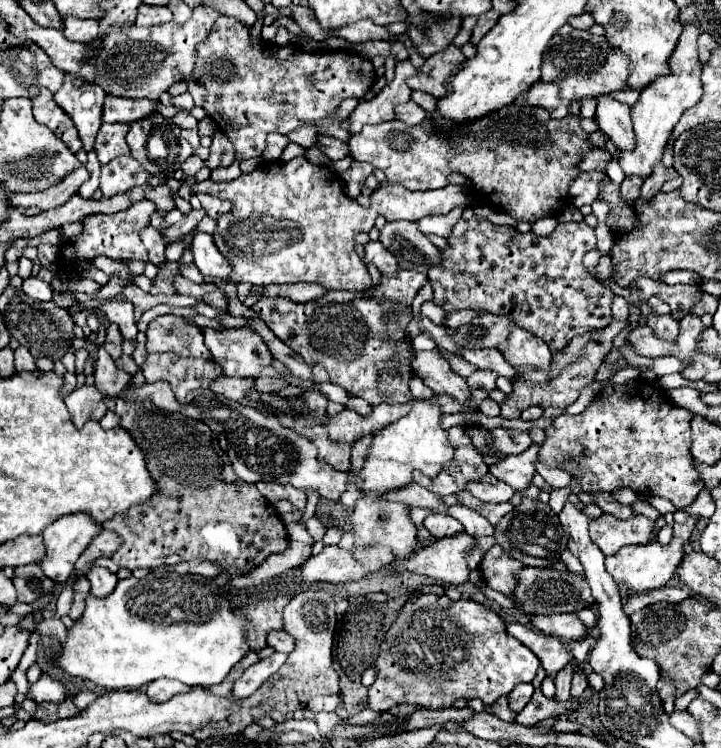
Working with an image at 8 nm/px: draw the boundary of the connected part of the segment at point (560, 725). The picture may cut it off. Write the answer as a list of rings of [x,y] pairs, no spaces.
[[[558,716],[554,724],[554,730],[558,732],[578,732],[581,727],[581,724],[570,722],[566,716]]]

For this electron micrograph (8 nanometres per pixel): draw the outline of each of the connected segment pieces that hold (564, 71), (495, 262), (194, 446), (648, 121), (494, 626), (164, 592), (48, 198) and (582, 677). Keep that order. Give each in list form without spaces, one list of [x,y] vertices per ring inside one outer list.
[[[572,30],[570,34],[554,34],[546,54],[542,56],[542,76],[540,82],[556,82],[562,98],[582,100],[608,94],[612,90],[626,90],[628,60],[624,54],[614,50],[602,36],[592,36],[584,30]]]
[[[472,218],[472,220],[458,220],[446,242],[448,246],[444,250],[442,266],[434,266],[434,270],[430,270],[428,274],[428,280],[434,288],[434,302],[446,312],[472,308],[478,312],[506,314],[516,326],[528,330],[536,338],[542,338],[550,346],[550,352],[564,350],[574,336],[592,330],[602,330],[612,320],[610,306],[614,292],[608,286],[600,286],[600,282],[594,276],[590,276],[582,266],[584,254],[588,250],[594,250],[596,246],[596,234],[586,222],[558,224],[550,236],[540,238],[532,232],[520,234],[510,226],[494,226],[484,218]]]
[[[120,396],[116,398],[104,398],[108,410],[114,410],[122,422],[120,426],[128,430],[134,438],[134,442],[140,446],[146,458],[146,468],[150,470],[150,476],[154,478],[158,486],[158,494],[150,498],[146,504],[130,506],[126,514],[130,518],[112,518],[104,524],[104,528],[118,532],[124,538],[124,544],[120,550],[112,554],[112,560],[118,566],[124,568],[148,568],[154,570],[160,564],[164,564],[168,554],[178,554],[184,560],[206,560],[216,562],[220,572],[228,572],[234,576],[242,576],[252,572],[256,566],[260,566],[270,554],[284,552],[288,548],[288,532],[280,518],[280,514],[272,508],[272,504],[258,492],[254,484],[242,482],[232,466],[228,454],[220,448],[218,436],[204,424],[192,418],[182,416],[180,412],[164,412],[158,410],[152,402],[128,402]]]
[[[686,24],[684,32],[676,44],[676,50],[670,56],[670,76],[662,76],[654,80],[650,86],[646,86],[640,92],[638,102],[632,108],[632,122],[636,132],[636,148],[632,152],[622,152],[620,156],[620,168],[624,174],[638,174],[642,178],[648,178],[652,174],[652,166],[662,158],[662,150],[666,146],[666,140],[672,136],[672,130],[684,110],[698,104],[702,98],[702,62],[698,60],[698,36],[700,36],[698,24]]]
[[[422,594],[414,602],[406,602],[380,644],[380,654],[372,664],[378,672],[374,684],[368,688],[368,706],[376,712],[412,704],[420,708],[448,708],[456,700],[480,698],[486,706],[500,696],[512,692],[517,684],[532,682],[540,660],[522,646],[514,636],[506,634],[504,620],[474,600],[450,600],[446,594]]]
[[[154,570],[150,572],[146,578],[138,580],[138,578],[126,578],[126,580],[120,580],[116,590],[106,596],[106,598],[94,598],[92,594],[88,594],[86,598],[86,610],[84,610],[84,616],[74,622],[72,628],[66,630],[66,642],[64,644],[58,644],[58,646],[52,646],[46,650],[46,658],[54,662],[54,666],[58,666],[60,670],[64,670],[68,676],[72,678],[82,678],[82,680],[90,680],[98,686],[104,686],[108,690],[136,690],[144,684],[150,684],[158,678],[172,678],[172,680],[180,680],[188,686],[212,686],[212,684],[220,684],[230,668],[240,662],[244,658],[244,654],[248,652],[248,642],[244,638],[244,626],[246,626],[246,620],[236,616],[236,608],[240,606],[240,600],[238,600],[238,590],[234,588],[222,588],[222,586],[216,586],[210,578],[204,578],[204,576],[196,576],[196,574],[178,574],[178,572],[160,572],[160,570]]]
[[[82,166],[74,172],[70,172],[60,184],[34,194],[10,194],[10,208],[40,208],[50,210],[62,206],[76,190],[82,186],[82,182],[88,180],[88,170]]]
[[[576,672],[572,678],[572,696],[580,696],[588,688],[588,678],[584,672]]]

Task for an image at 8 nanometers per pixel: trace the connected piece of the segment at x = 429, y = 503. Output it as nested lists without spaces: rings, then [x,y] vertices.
[[[412,482],[410,486],[406,486],[402,490],[394,490],[394,494],[390,494],[390,498],[394,498],[394,502],[408,502],[410,506],[428,508],[436,514],[446,514],[448,512],[448,506],[444,502],[440,502],[434,492],[418,486],[416,482]]]

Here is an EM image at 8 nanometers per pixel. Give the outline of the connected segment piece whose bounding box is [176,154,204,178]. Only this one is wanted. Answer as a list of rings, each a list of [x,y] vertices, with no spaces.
[[[190,156],[186,162],[182,162],[180,164],[180,170],[178,170],[178,174],[176,174],[176,178],[192,178],[200,168],[204,166],[204,160],[202,158],[198,158],[198,156]]]

